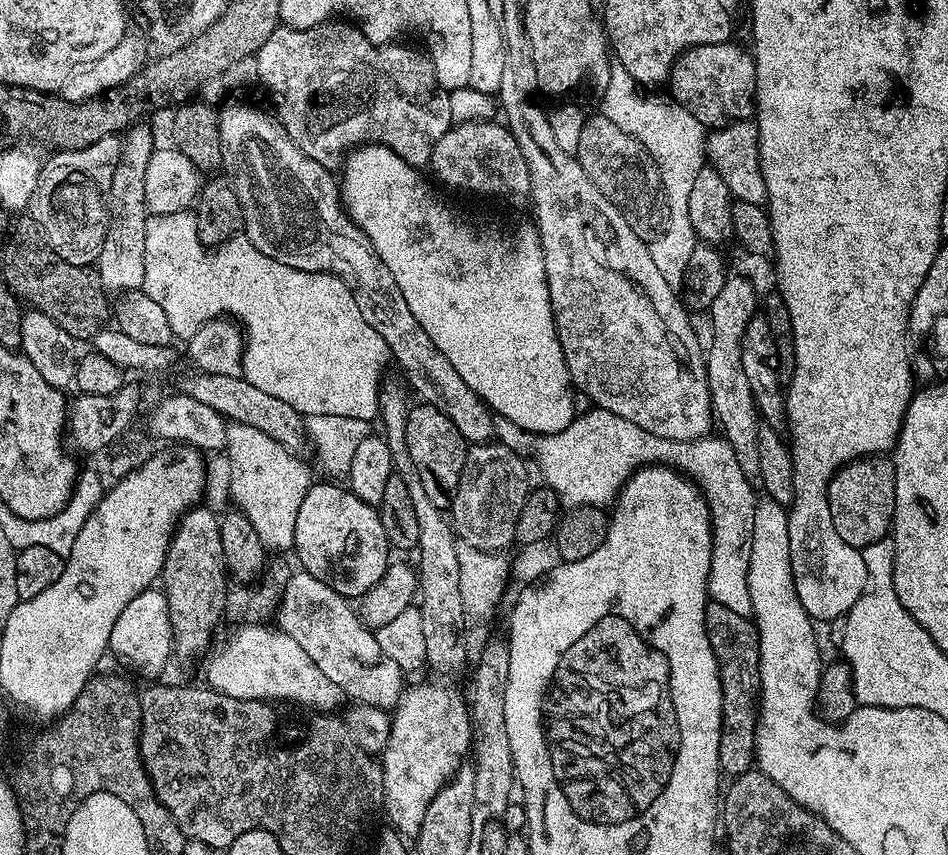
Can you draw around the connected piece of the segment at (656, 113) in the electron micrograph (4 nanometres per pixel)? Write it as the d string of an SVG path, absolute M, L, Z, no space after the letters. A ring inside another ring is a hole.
M613 67L610 82L602 89L604 108L602 115L610 118L614 126L626 130L654 158L660 171L662 186L666 190L666 202L670 206L668 229L651 241L650 247L654 266L658 266L662 278L670 282L670 286L679 289L684 283L684 274L688 271L688 259L694 254L698 243L694 230L690 226L688 203L690 202L690 189L694 186L694 178L698 178L698 170L706 166L706 129L690 110L671 99L655 100L652 96L643 96L636 92L636 80L625 68Z

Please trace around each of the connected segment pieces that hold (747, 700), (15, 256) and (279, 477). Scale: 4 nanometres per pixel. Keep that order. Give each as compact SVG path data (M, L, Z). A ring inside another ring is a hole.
M709 599L706 606L706 634L710 638L710 650L718 662L718 674L722 686L722 730L718 738L718 762L725 777L735 778L743 772L753 771L756 764L756 723L760 720L760 635L755 623L742 614L734 614L730 606L722 606Z
M31 214L17 216L20 217L11 221L6 233L3 284L25 305L49 315L77 342L91 341L109 323L109 297L104 291L99 271L66 262L48 245L42 226Z
M229 422L226 426L226 457L232 477L228 488L232 491L233 505L242 506L247 513L255 533L265 549L292 548L294 521L306 490L312 487L313 477L308 477L308 468L295 452L287 452L272 436L267 436L254 426ZM244 504L244 505L240 505Z

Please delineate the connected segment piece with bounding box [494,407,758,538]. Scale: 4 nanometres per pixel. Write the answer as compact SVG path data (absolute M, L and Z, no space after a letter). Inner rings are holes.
M593 407L591 411L581 411L566 430L545 436L527 432L509 420L497 419L494 436L499 443L515 452L536 451L536 464L544 475L543 483L554 490L565 509L581 506L604 508L619 497L621 488L637 468L663 464L683 472L700 487L712 512L713 533L727 538L733 530L747 530L754 518L758 492L746 474L742 474L734 450L723 435L709 434L700 440L667 440L650 434L650 430L642 430L642 426L634 426L634 422L618 414L610 414L610 410L605 408Z

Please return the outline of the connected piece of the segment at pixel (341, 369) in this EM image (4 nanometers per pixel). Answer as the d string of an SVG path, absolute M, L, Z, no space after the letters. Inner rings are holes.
M186 211L165 216L149 215L143 291L162 306L176 338L191 338L206 322L217 318L240 321L245 335L243 379L258 390L289 403L302 416L333 414L366 422L377 419L382 366L389 363L390 353L382 336L362 317L353 292L336 276L286 266L262 254L243 234L209 250L200 240L195 215Z

